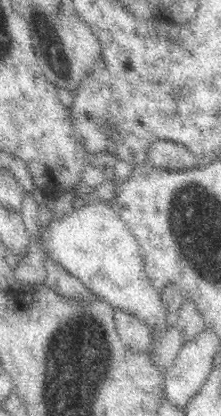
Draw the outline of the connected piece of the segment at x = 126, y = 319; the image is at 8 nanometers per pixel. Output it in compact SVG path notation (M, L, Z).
M115 311L115 323L123 346L133 353L151 352L152 335L145 322L126 311Z

